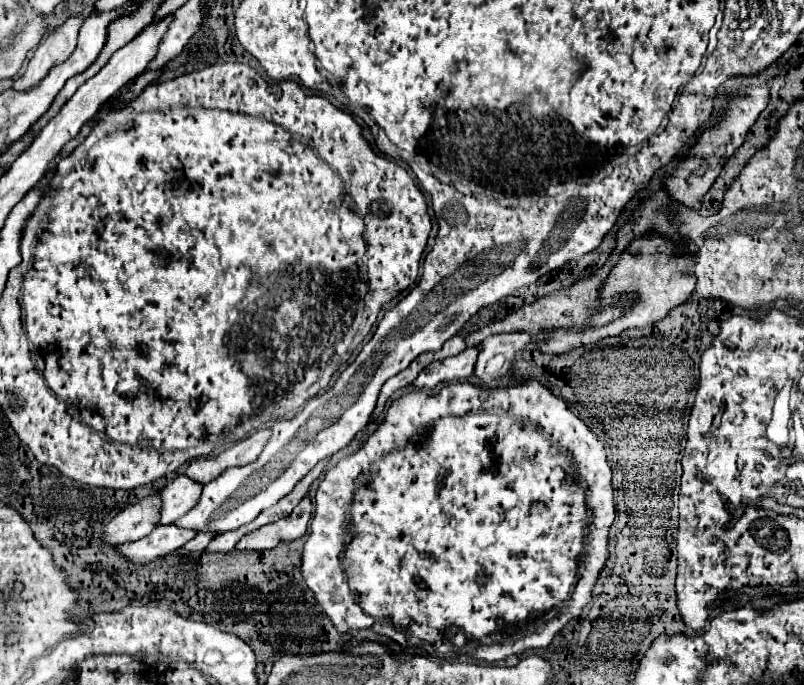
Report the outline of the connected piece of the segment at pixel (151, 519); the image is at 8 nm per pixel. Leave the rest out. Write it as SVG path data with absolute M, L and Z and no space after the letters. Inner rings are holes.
M160 491L142 497L136 505L122 509L108 525L104 533L104 541L108 545L122 545L128 541L136 541L152 533L152 529L160 521Z

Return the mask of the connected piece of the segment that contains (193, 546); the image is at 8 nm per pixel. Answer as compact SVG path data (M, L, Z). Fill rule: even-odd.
M198 533L192 541L188 541L184 547L186 549L190 549L190 551L200 551L200 549L206 549L208 547L208 543L212 541L212 539L216 539L220 533Z

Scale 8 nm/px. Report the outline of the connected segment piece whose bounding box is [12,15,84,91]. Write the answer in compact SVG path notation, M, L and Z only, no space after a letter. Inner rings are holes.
M72 15L68 17L62 25L58 25L50 37L46 37L34 51L34 57L30 59L26 73L14 81L14 89L16 91L26 91L30 87L34 87L42 77L46 77L46 73L66 61L72 51L76 49L76 41L78 41L78 31L80 25L84 23L82 15Z

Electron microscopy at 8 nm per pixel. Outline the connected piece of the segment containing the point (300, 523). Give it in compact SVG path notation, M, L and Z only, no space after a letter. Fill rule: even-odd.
M306 495L290 515L248 533L238 541L236 549L260 551L260 549L272 549L282 541L294 541L306 533L308 521L310 521L310 499Z

